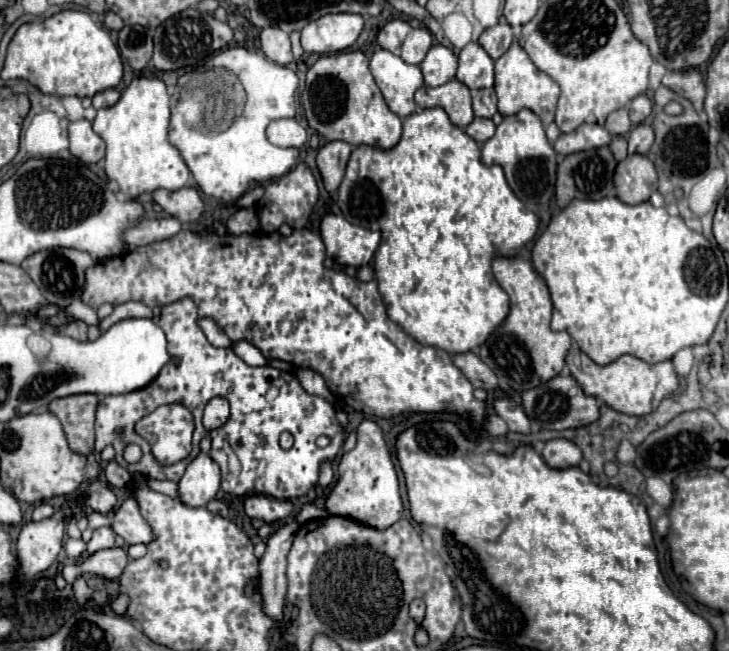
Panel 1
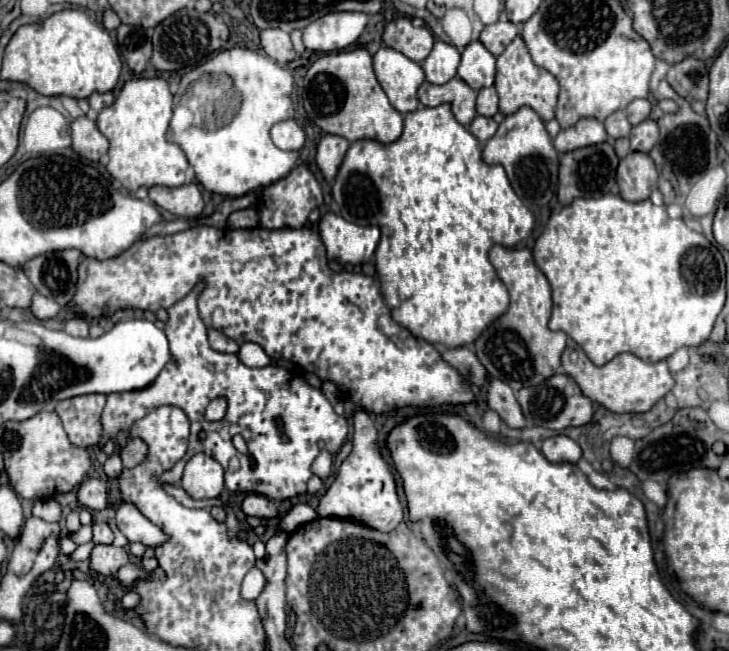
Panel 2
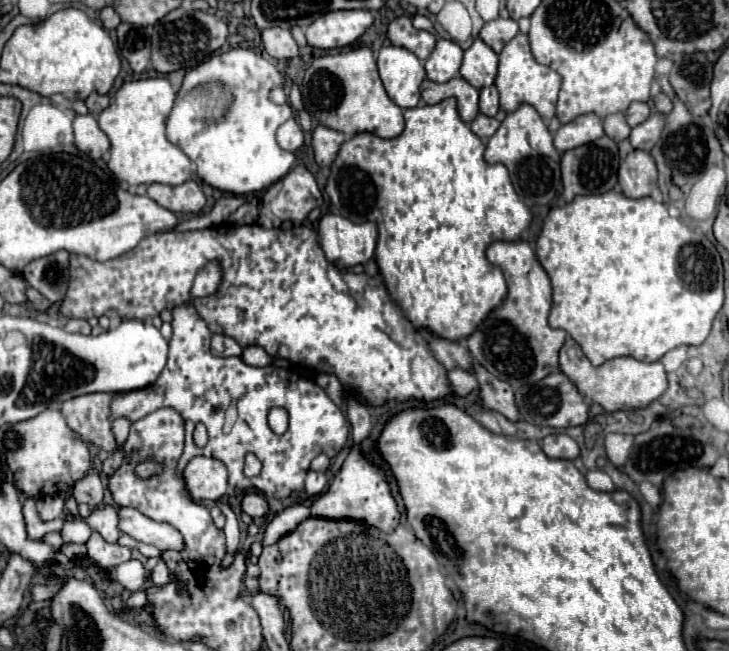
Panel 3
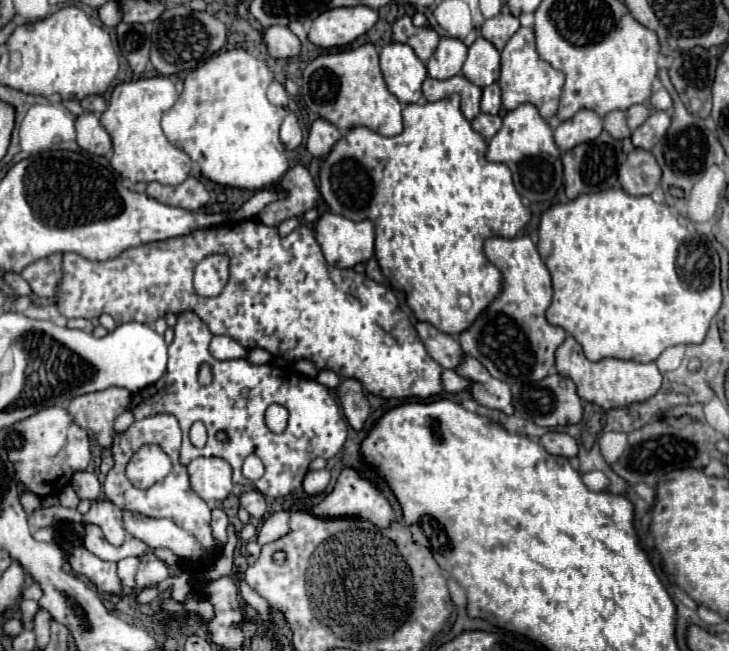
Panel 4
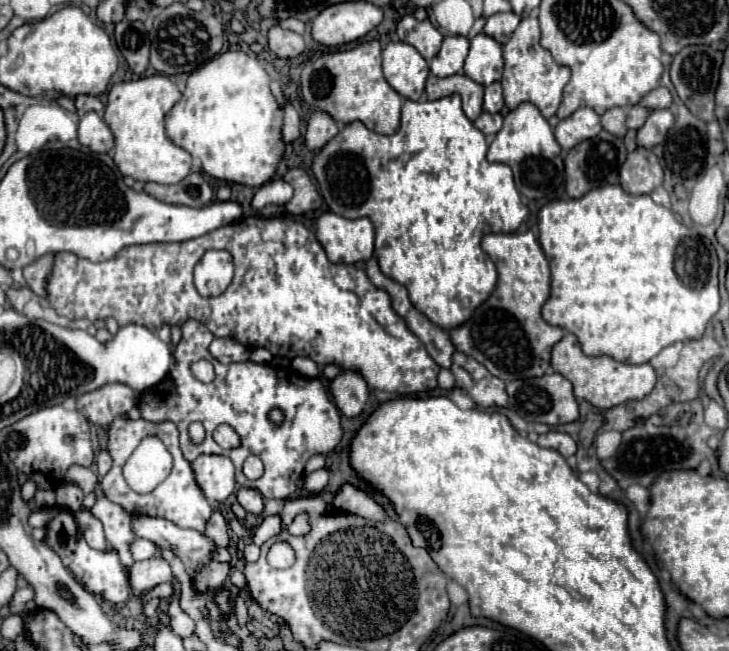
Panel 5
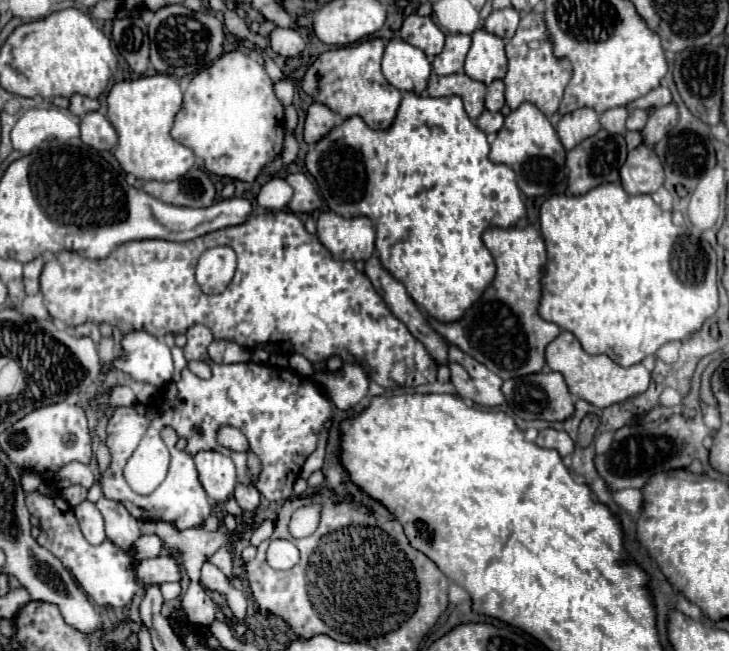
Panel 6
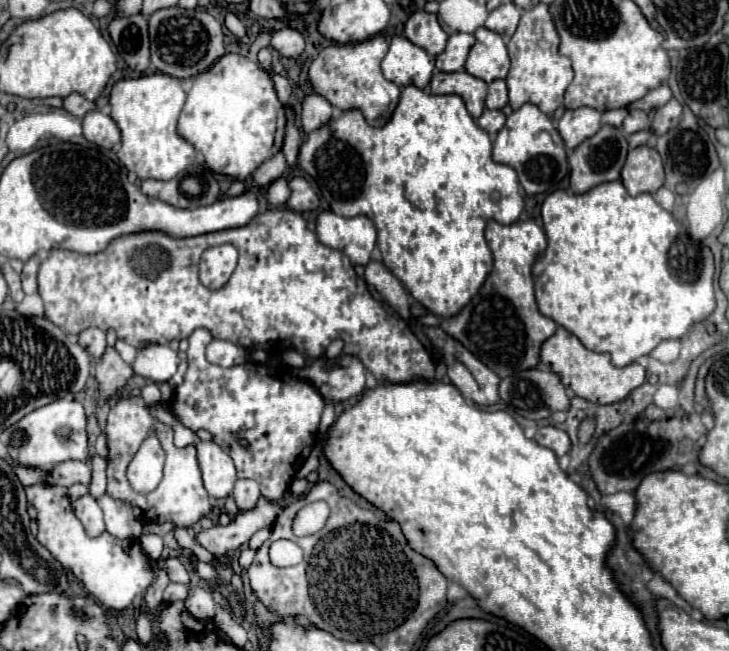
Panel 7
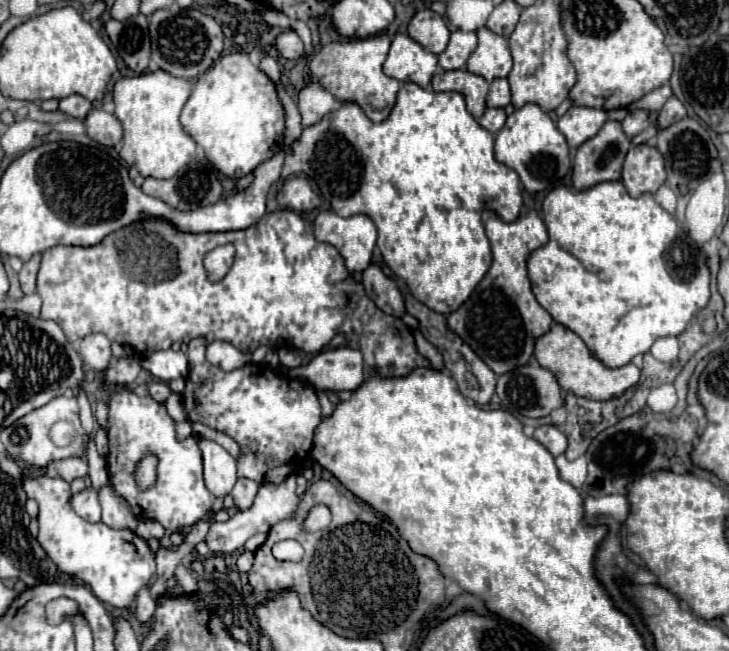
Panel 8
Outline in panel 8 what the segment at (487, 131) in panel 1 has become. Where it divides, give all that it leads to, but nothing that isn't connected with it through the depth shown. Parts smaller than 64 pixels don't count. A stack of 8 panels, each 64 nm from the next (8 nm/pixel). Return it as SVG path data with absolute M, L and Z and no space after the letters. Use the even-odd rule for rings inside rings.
M488 108L488 110L484 112L484 116L480 118L482 128L486 128L486 130L492 132L492 134L500 132L502 126L504 126L504 122L506 122L506 112L504 112L502 108Z

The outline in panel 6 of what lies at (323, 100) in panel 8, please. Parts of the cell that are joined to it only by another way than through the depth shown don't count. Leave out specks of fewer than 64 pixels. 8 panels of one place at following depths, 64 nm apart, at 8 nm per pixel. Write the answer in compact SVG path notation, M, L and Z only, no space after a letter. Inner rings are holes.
M312 104L308 108L306 126L304 126L306 144L316 144L318 140L326 138L334 130L334 126L336 126L336 114L322 104Z

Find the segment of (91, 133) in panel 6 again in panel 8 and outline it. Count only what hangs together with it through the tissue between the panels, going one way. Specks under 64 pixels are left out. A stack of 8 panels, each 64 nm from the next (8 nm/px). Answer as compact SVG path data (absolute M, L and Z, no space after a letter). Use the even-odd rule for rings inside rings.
M90 110L84 120L84 126L86 134L102 146L116 146L122 140L122 124L114 114L108 114L104 110Z

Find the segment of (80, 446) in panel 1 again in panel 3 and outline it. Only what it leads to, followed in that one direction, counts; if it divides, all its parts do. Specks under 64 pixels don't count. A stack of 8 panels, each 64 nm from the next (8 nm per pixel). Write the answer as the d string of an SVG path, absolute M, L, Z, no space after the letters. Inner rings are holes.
M114 394L76 396L74 400L66 400L66 404L62 404L60 408L68 428L76 436L106 452L116 450L116 440L108 420L108 414L110 414L108 408L110 408L112 396Z

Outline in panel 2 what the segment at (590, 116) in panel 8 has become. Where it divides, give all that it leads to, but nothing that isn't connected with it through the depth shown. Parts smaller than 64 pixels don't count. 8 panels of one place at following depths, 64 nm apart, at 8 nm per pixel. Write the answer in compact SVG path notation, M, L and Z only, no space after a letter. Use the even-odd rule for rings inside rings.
M590 118L590 120L580 120L568 130L560 130L560 134L554 140L554 148L560 154L564 154L578 148L586 148L590 144L602 144L602 140L610 140L608 132L604 130L604 124L596 118Z

